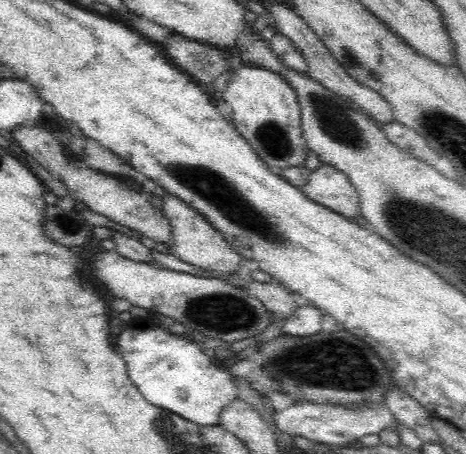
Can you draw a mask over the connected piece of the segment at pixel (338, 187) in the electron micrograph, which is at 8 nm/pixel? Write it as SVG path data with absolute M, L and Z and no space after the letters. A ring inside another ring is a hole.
M321 163L300 190L315 203L353 220L360 213L360 197L349 178L332 165Z

